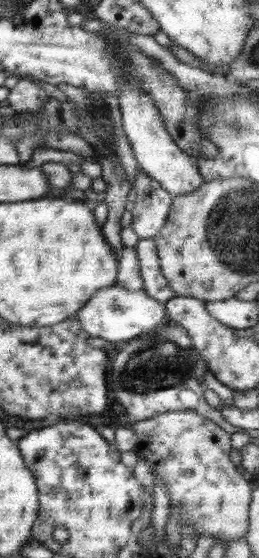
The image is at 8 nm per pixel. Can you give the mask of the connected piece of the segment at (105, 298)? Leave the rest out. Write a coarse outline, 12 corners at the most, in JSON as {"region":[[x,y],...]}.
{"region":[[117,282],[73,318],[89,337],[130,342],[169,321],[164,303]]}

